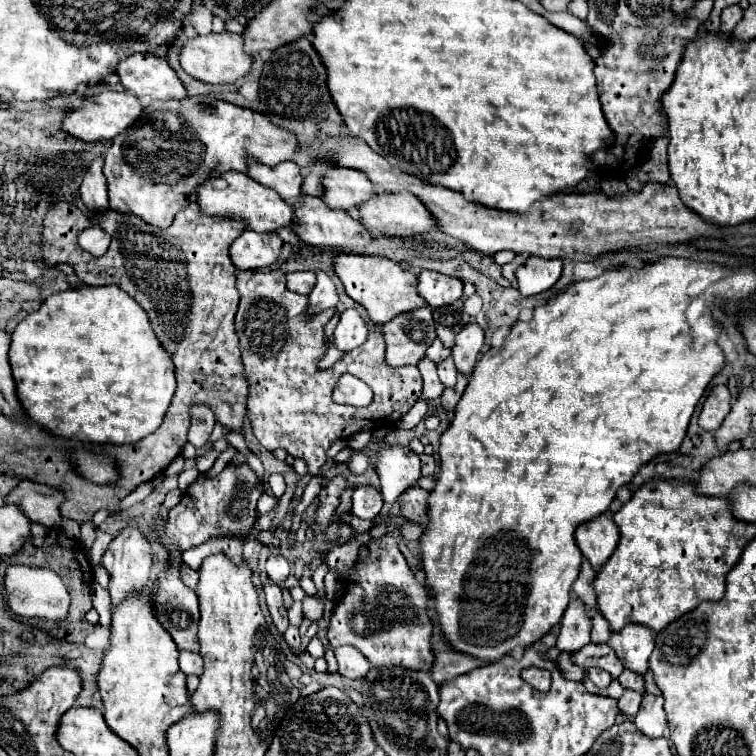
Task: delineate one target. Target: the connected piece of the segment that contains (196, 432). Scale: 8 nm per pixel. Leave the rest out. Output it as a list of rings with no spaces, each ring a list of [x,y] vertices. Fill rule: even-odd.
[[[193,403],[193,407],[189,409],[189,415],[191,415],[189,443],[193,443],[195,447],[203,447],[213,431],[215,415],[209,407],[205,407],[205,403]]]

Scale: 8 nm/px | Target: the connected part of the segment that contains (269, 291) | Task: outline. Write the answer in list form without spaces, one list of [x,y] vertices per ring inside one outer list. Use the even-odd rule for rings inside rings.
[[[239,271],[237,273],[237,291],[239,291],[239,309],[235,315],[235,331],[239,337],[241,347],[241,359],[243,359],[243,371],[245,379],[249,379],[249,399],[247,399],[247,417],[251,421],[253,435],[259,439],[259,443],[265,449],[277,449],[283,447],[291,457],[303,459],[307,463],[309,475],[317,475],[319,469],[325,465],[327,449],[337,439],[347,441],[351,435],[359,431],[375,431],[381,427],[389,427],[397,423],[419,399],[421,399],[421,373],[417,367],[391,367],[385,361],[385,339],[381,331],[371,331],[367,341],[345,353],[343,359],[339,359],[331,369],[319,371],[317,361],[325,353],[323,345],[323,327],[337,313],[337,309],[323,311],[315,315],[313,319],[305,319],[305,307],[307,297],[291,293],[285,287],[285,273],[281,271]],[[351,373],[359,379],[363,379],[375,393],[375,399],[369,407],[351,407],[351,405],[337,405],[331,399],[331,393],[339,381],[341,375]]]

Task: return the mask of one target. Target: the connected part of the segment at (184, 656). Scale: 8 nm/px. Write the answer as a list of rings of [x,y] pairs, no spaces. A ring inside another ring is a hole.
[[[181,651],[179,653],[179,667],[185,675],[199,675],[203,671],[203,659],[199,653]]]

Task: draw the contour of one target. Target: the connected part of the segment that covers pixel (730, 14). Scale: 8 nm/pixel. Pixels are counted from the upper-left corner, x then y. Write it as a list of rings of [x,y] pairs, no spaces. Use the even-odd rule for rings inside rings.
[[[739,5],[725,7],[725,9],[721,11],[721,27],[719,27],[719,31],[721,31],[723,35],[729,35],[729,33],[733,31],[733,27],[741,21],[741,17],[743,17],[743,9],[741,9]]]

